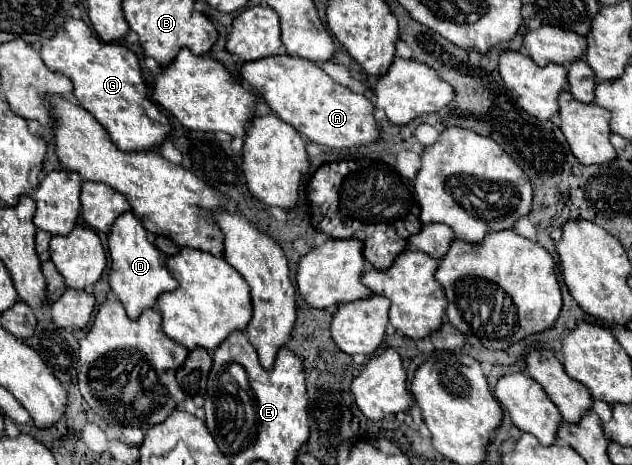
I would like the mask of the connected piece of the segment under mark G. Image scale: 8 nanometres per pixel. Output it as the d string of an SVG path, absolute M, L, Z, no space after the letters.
M65 19L53 37L43 43L39 53L51 71L59 71L73 81L73 99L105 127L121 151L153 149L171 131L167 117L147 97L147 85L135 53L123 45L97 39L83 19Z

